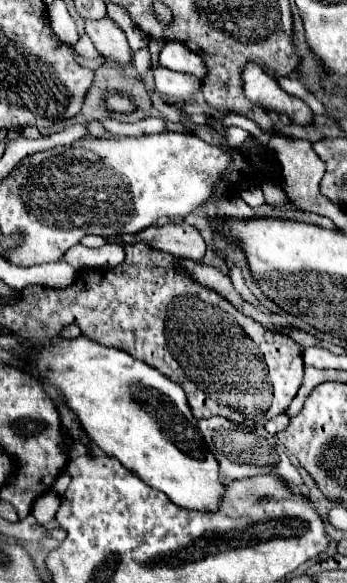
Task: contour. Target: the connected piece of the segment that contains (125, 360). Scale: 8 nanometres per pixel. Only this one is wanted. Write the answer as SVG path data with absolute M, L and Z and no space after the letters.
M83 335L73 341L55 337L45 343L39 353L39 361L35 361L35 371L61 391L65 403L79 415L87 435L107 455L117 457L125 467L135 471L149 487L163 491L175 505L183 509L207 513L219 509L225 495L225 477L219 471L219 461L207 449L201 431L197 431L197 419L193 417L185 391L179 385L153 367L147 367L147 363L133 359L125 351L115 347L99 347L99 343L83 339Z

